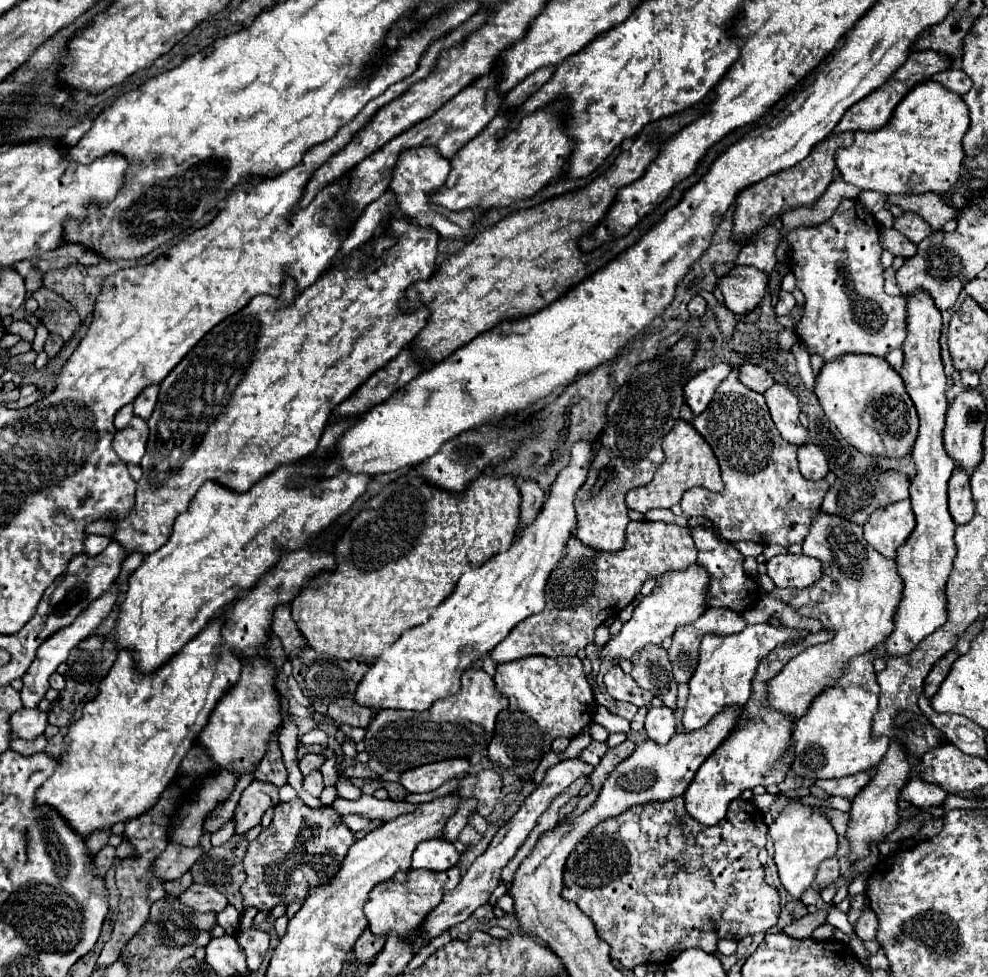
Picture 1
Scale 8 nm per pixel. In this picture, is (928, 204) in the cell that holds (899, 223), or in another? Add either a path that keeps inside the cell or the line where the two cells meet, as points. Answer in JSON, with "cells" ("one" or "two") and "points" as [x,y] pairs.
{"cells":"two","points":[[904,211],[915,212],[917,215],[923,216],[924,220],[926,220],[926,222],[930,224],[933,231]]}

